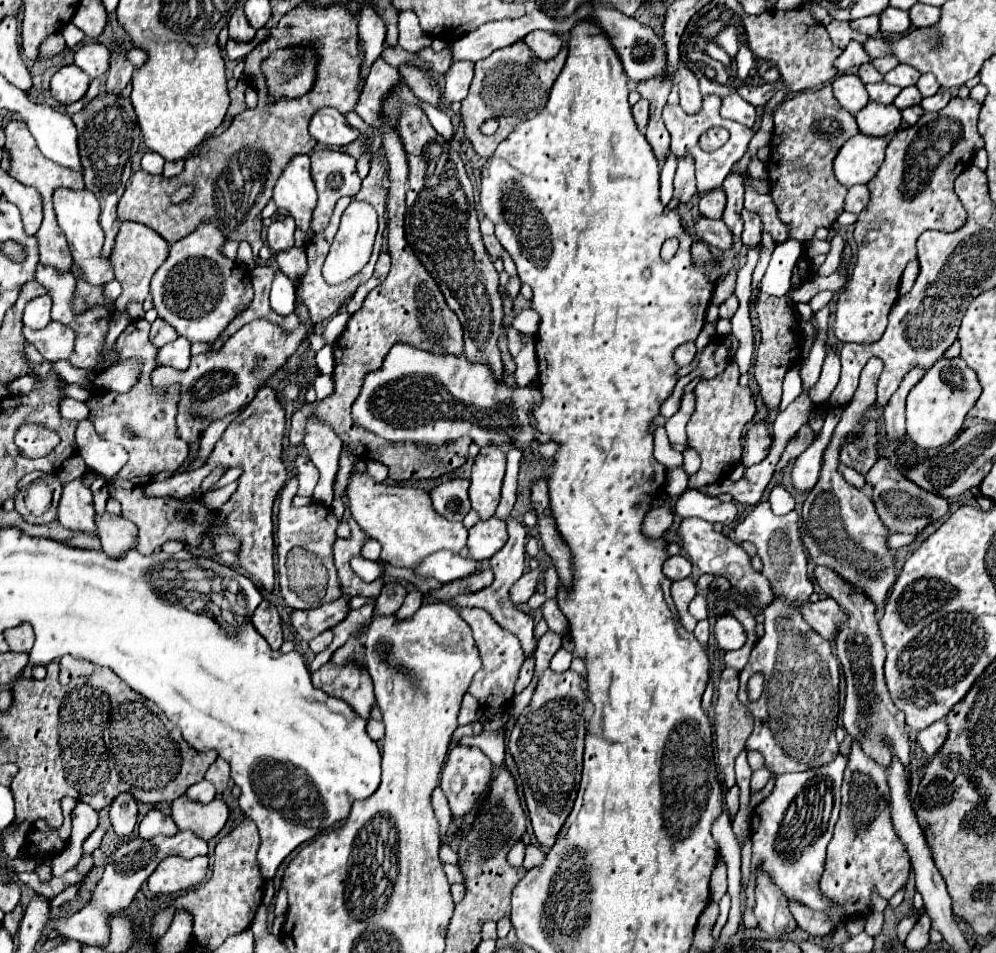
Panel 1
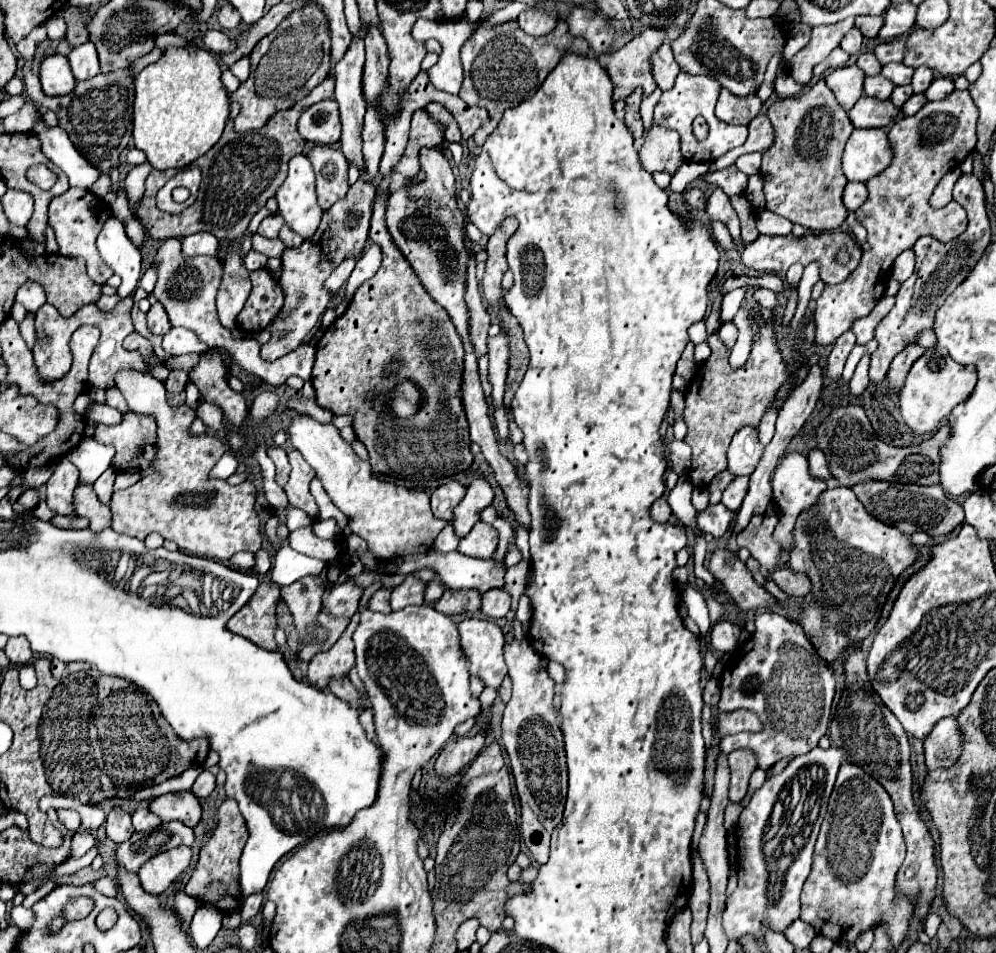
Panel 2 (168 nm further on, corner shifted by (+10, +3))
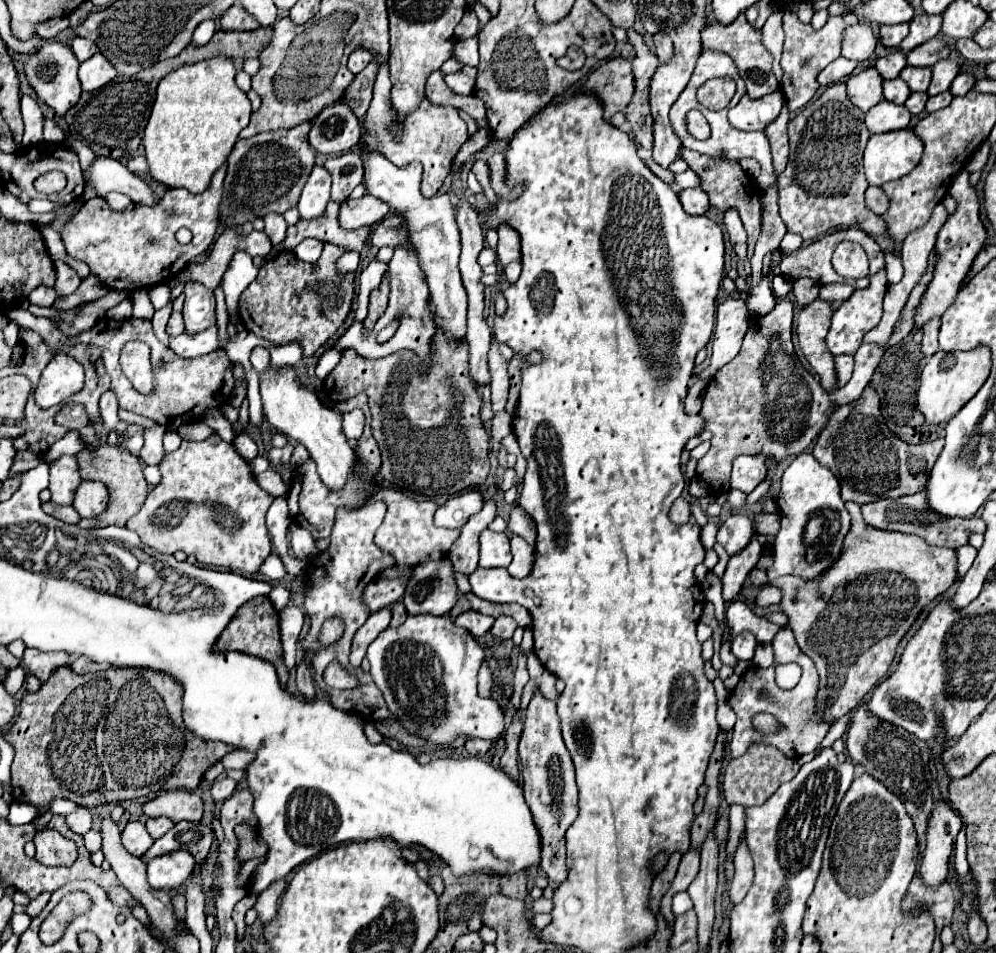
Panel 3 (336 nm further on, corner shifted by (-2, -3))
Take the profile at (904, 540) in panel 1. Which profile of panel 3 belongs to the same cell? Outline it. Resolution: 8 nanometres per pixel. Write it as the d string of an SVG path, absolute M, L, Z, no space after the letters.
M963 545L957 549L957 559L959 559L959 570L957 570L957 577L961 579L965 576L965 573L969 571L969 567L973 565L977 557L977 549L971 547L971 545Z

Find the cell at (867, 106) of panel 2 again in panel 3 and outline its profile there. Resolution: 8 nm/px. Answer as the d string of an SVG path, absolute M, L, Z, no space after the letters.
M881 101L875 107L871 107L865 115L867 129L871 133L887 133L909 127L911 113L903 105L895 105L891 101Z

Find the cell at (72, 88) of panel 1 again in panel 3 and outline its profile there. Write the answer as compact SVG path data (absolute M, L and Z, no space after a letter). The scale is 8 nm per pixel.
M45 41L35 53L31 53L25 61L25 75L29 85L35 89L37 97L49 105L57 115L65 115L81 97L81 85L79 85L79 77L77 77L77 69L79 69L79 61L73 55L71 47L67 43L59 43L59 41Z

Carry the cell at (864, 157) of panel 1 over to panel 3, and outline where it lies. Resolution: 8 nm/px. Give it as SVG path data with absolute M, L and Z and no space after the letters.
M913 129L871 135L865 147L865 175L869 185L883 185L909 175L923 155L923 143Z

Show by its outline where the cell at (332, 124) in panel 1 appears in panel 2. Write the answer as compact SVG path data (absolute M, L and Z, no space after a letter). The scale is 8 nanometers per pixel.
M319 101L311 105L299 119L299 133L305 141L331 145L339 141L341 121L335 101Z

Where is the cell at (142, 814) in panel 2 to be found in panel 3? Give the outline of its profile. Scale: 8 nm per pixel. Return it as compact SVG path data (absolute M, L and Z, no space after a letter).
M149 817L147 823L145 823L145 827L147 827L147 831L149 831L149 835L153 839L159 839L161 835L165 835L173 827L173 821L169 817L155 817L155 819Z

